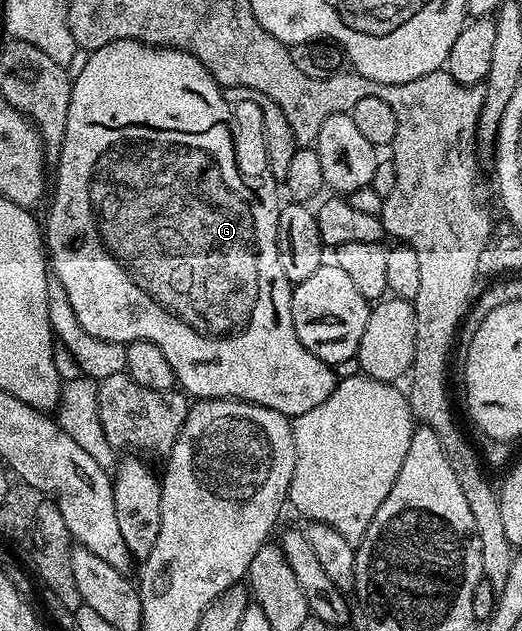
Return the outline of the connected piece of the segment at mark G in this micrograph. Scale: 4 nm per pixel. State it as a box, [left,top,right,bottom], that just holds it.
[43,39,338,417]

